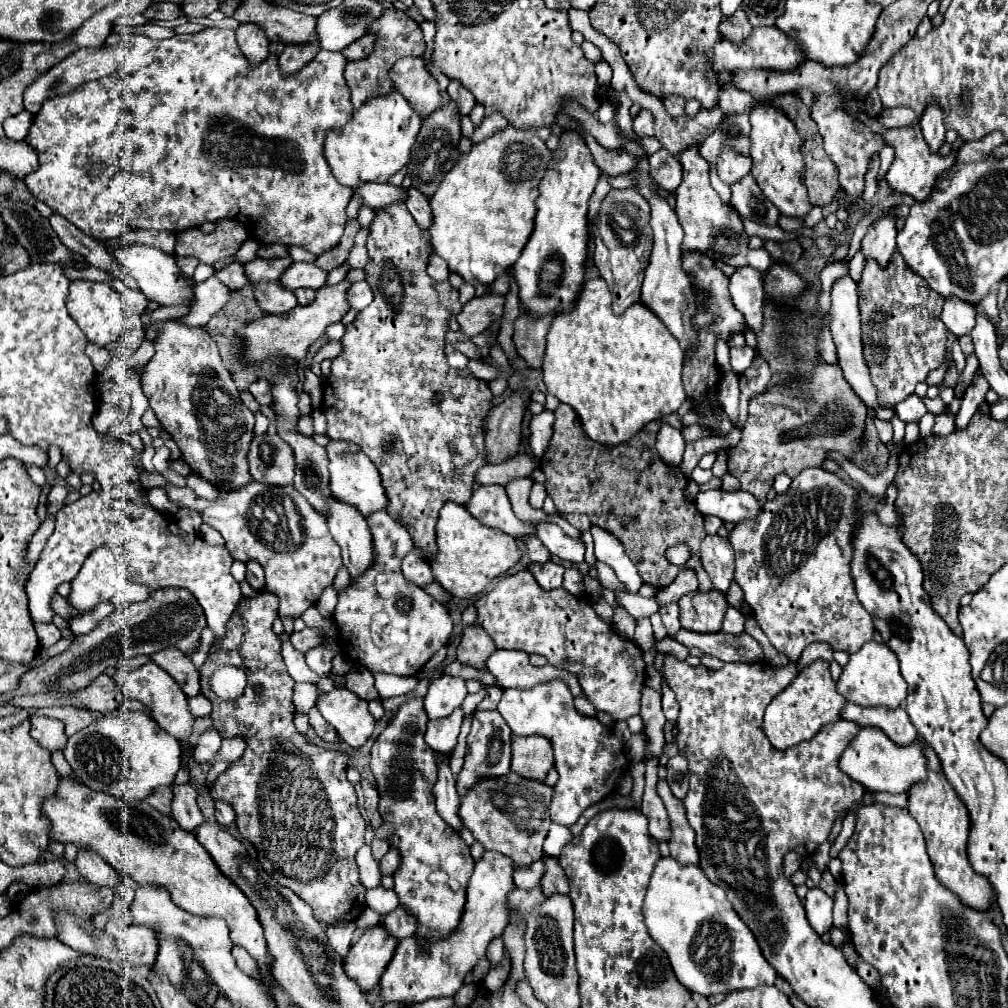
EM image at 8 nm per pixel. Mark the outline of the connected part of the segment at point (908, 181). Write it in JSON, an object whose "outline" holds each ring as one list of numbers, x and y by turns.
{"outline":[[853,99,853,103,845,103,847,113,853,118,863,122,872,131,880,134,884,138,884,142,888,142,894,150,896,150,896,158,886,174,888,184,892,186,894,192,900,194,910,194,919,202,919,196,930,196,936,178,940,172,948,170,954,162,950,162,950,158,940,158,936,154,932,154,932,150,928,148,928,144,924,144,924,136,920,132,920,126,904,126,904,128,884,128,875,118,870,117,864,111,864,102]]}

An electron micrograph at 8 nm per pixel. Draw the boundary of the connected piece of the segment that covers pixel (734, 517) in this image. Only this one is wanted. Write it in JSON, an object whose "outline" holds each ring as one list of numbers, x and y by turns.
{"outline":[[723,489,699,492,695,498,698,510,708,516,714,514,724,522,738,524,740,520,752,520,760,516,762,504,750,492,727,492]]}

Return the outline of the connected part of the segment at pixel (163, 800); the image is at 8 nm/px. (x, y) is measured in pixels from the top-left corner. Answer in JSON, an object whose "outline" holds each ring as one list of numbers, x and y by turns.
{"outline":[[168,786,168,788,160,788,160,790,156,790,152,796,148,796,148,804,150,806,154,806,158,812,162,812,162,814,170,814,170,802,172,802,172,796,174,796,174,792,172,792,172,788]]}

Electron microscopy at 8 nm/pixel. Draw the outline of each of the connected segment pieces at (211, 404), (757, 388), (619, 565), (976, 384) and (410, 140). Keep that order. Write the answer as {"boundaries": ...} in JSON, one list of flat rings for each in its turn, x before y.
{"boundaries":[[[166,320,154,340,156,354,144,366,142,372,142,390,150,400,150,408,156,412,158,420,162,422,164,430,172,434,178,448,182,450,182,460,188,462,200,476,208,478,210,482,218,484,222,492,238,490,240,486,248,484,252,476,248,474,246,454,252,440,254,428,254,414,240,398,236,382,232,380,230,372,226,370,216,340,206,328,186,326,180,320]],[[756,356,752,366,740,374,740,412,736,428,744,428,744,420,748,420,748,404,752,396,760,396,760,392,766,392,770,382,770,368,768,362,762,356]],[[592,526,592,536,594,536,594,554,600,562,608,564,618,580,626,586,628,592,638,592,642,588,642,580,640,574,636,572,636,566,632,564,632,560,628,558,628,554,624,552,624,546,620,544,620,540,616,540,610,532,602,530,600,526]],[[982,372,976,374,972,384,964,392,964,400,962,400,962,406,960,406,958,416,956,416,956,428,966,428,972,414,978,410,978,404,984,402,988,390,990,390,990,384,988,384,986,376]],[[394,88,388,96,376,96,364,102,350,124,342,130,330,130,324,144,326,160,338,182,346,186,358,186,360,182,388,182,400,168,410,160,410,150,422,126,422,116,404,100,404,96]]]}

